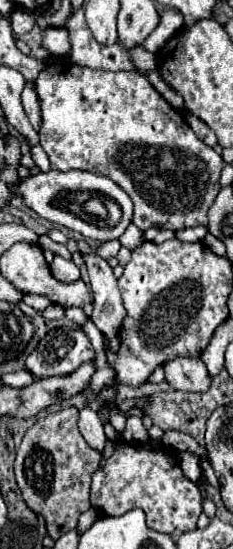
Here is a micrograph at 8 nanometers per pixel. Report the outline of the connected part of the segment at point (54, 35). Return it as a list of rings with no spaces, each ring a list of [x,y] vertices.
[[[48,28],[44,32],[42,46],[48,50],[48,54],[66,58],[70,54],[70,50],[72,50],[70,38],[68,38],[68,30],[66,28]]]

